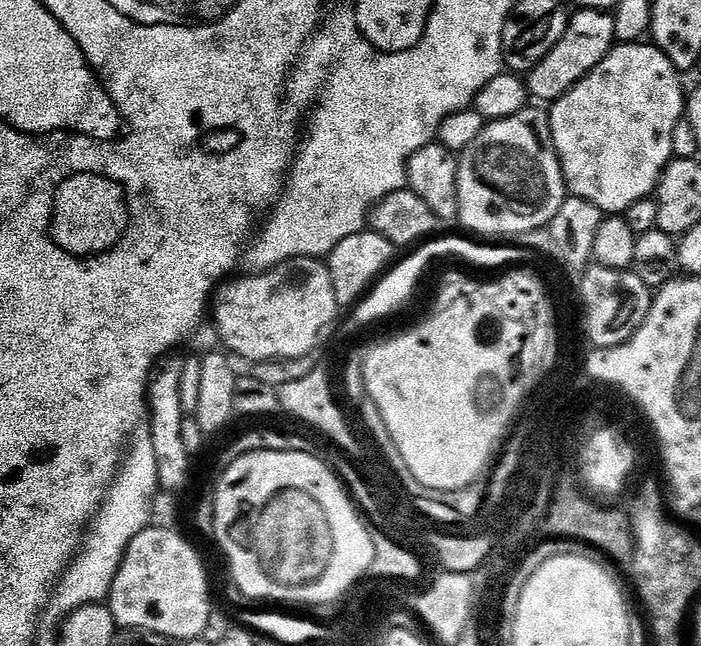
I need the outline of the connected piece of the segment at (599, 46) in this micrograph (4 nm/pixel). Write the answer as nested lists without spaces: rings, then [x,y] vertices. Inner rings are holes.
[[[582,8],[573,11],[568,17],[566,34],[562,34],[562,42],[538,62],[531,72],[527,73],[526,83],[528,91],[533,97],[547,102],[555,102],[565,96],[575,84],[586,74],[590,74],[606,58],[606,54],[617,43],[614,34],[614,15],[612,12],[599,12]]]

